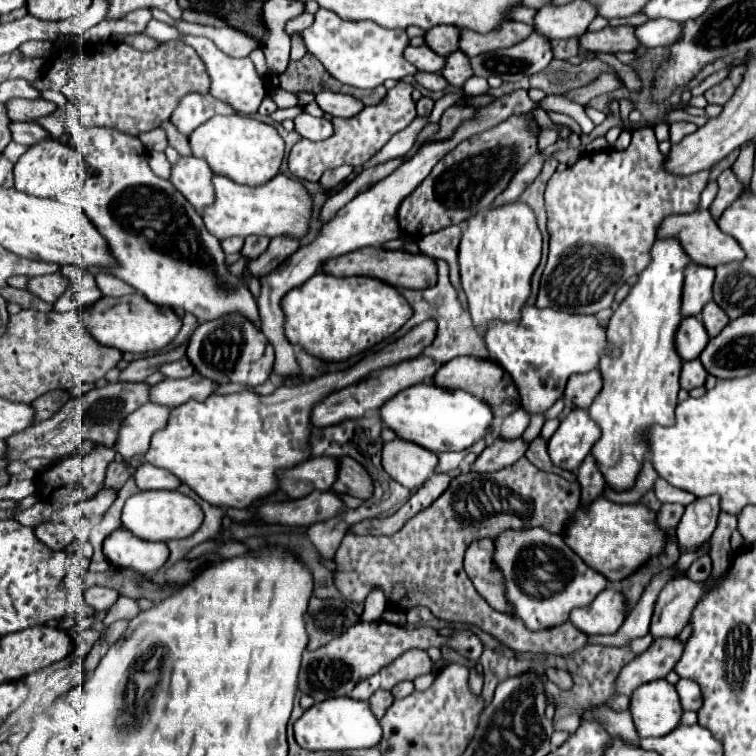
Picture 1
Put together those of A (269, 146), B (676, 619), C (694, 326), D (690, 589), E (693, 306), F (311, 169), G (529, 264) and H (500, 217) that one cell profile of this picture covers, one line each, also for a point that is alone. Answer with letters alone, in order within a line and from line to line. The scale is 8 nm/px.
A
B D
C
E
F
G H

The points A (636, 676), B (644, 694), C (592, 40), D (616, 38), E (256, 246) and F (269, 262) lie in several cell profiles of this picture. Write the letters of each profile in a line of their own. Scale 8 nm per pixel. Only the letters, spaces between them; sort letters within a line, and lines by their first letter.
A
B
C D
E
F

